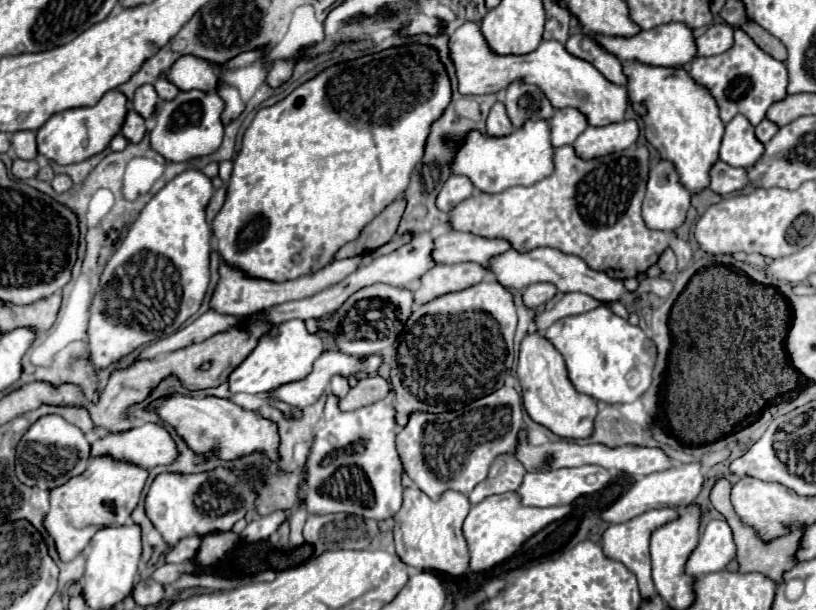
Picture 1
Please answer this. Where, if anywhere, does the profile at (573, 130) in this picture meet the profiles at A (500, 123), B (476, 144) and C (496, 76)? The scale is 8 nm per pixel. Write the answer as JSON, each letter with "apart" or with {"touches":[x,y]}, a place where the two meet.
{"A":"apart","B":{"touches":[549,135]},"C":{"touches":[577,109]}}

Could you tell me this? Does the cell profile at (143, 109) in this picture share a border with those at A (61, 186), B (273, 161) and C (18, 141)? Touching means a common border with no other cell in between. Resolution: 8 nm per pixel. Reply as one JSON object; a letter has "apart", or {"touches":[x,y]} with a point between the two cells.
{"A":"apart","B":"apart","C":"apart"}

